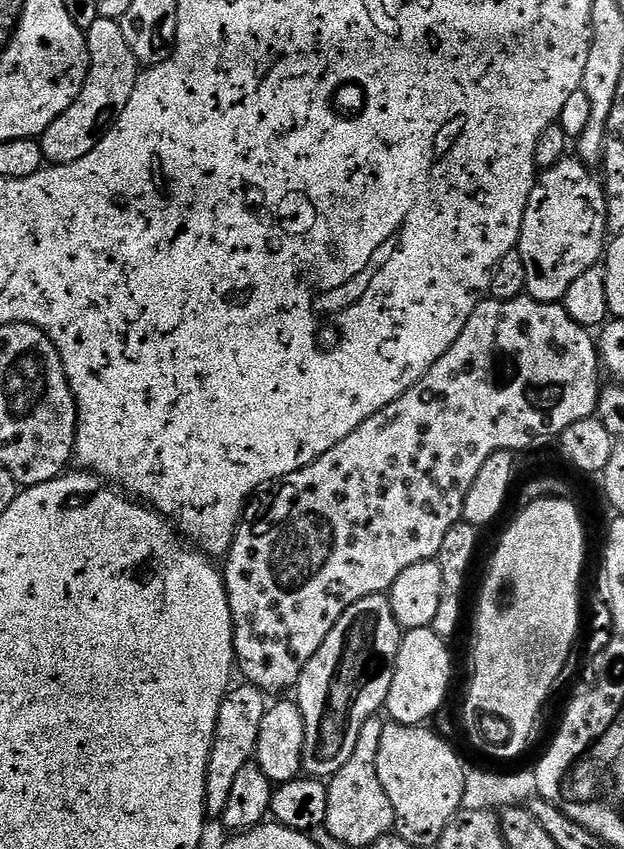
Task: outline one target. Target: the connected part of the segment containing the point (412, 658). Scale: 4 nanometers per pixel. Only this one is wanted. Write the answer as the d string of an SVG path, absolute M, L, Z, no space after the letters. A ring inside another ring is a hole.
M431 627L407 630L401 635L394 682L390 682L386 705L387 715L395 723L423 725L443 706L452 684L452 652L448 647L449 641L442 639Z

